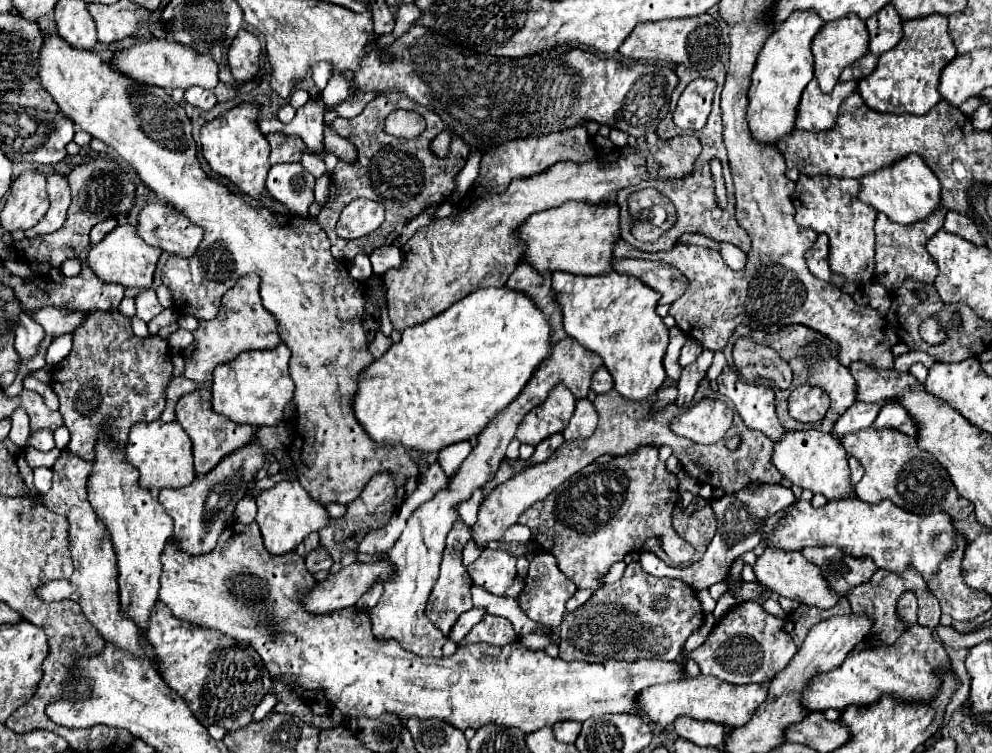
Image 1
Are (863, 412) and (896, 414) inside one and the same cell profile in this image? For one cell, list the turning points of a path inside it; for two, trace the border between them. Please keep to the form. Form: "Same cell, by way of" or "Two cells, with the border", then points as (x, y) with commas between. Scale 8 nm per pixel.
Two cells, with the border (873, 426), (874, 421), (878, 418), (879, 412), (888, 403), (891, 403), (892, 401)

